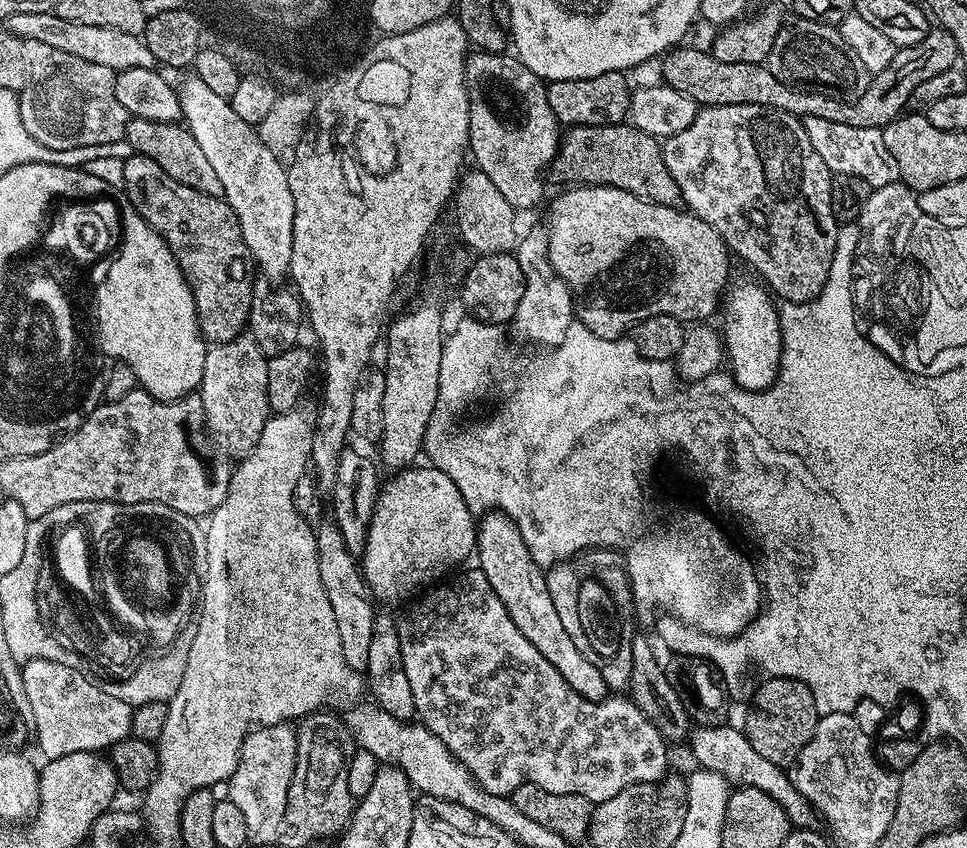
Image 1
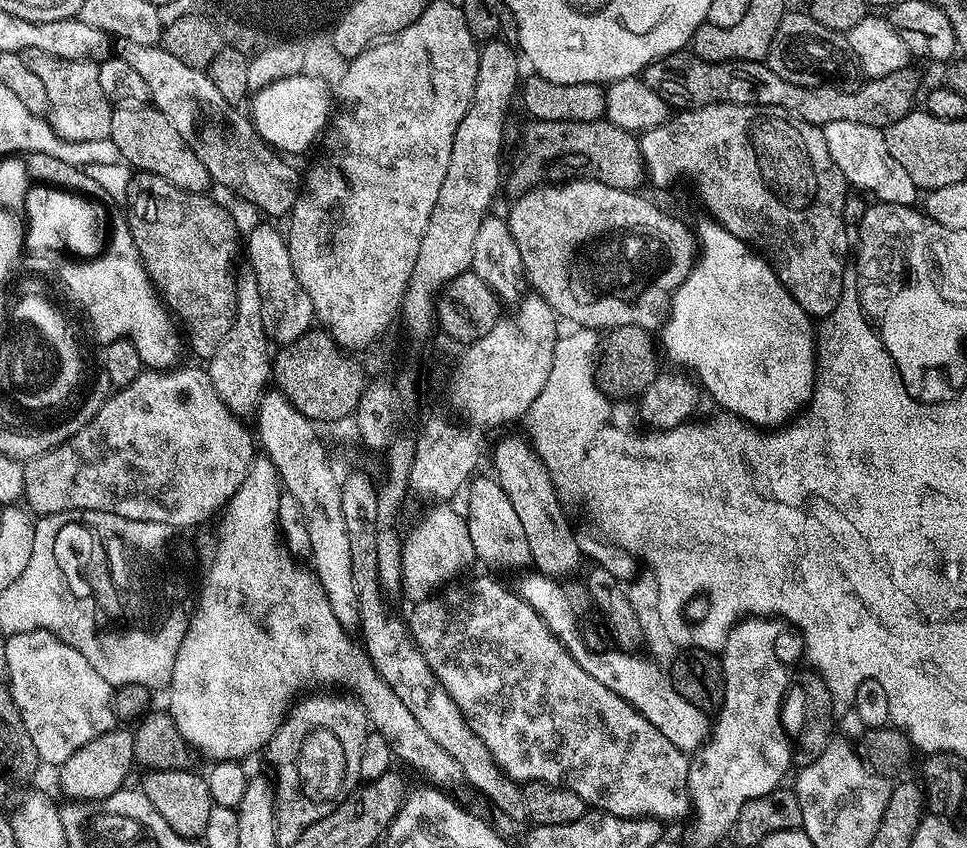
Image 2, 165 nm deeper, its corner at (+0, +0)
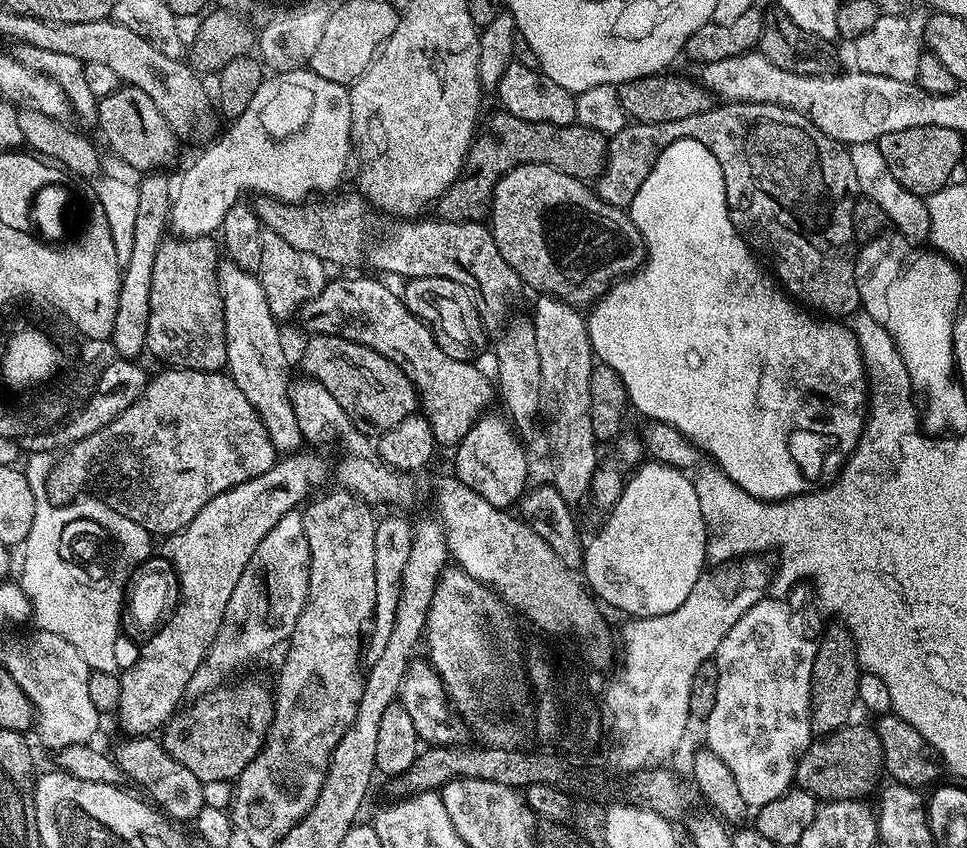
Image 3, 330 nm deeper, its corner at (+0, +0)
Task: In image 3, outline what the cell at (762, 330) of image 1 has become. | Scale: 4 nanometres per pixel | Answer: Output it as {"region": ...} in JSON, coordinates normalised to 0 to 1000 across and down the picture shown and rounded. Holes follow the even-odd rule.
{"region":[[[699,165],[695,170],[691,170],[688,175],[681,176],[678,190],[674,193],[674,199],[670,203],[670,209],[666,213],[661,213],[660,221],[655,225],[654,238],[651,242],[651,254],[656,267],[660,267],[662,278],[666,282],[668,294],[668,305],[664,315],[655,321],[654,324],[645,327],[644,330],[638,330],[615,358],[611,360],[610,367],[607,369],[608,379],[608,397],[612,404],[612,414],[615,423],[622,429],[631,432],[631,436],[635,436],[639,441],[639,446],[643,446],[643,450],[649,461],[649,471],[655,482],[659,481],[666,491],[671,491],[674,498],[679,500],[692,500],[699,504],[707,514],[710,514],[716,522],[730,539],[736,538],[735,546],[739,551],[747,553],[752,561],[759,567],[767,578],[771,578],[771,583],[776,583],[782,590],[791,592],[806,592],[809,590],[817,590],[821,585],[829,585],[837,579],[838,573],[843,572],[848,560],[852,555],[863,558],[866,554],[873,551],[874,542],[880,538],[885,529],[885,524],[889,519],[889,514],[893,509],[893,496],[896,494],[896,478],[900,472],[900,455],[896,449],[896,440],[893,436],[893,419],[889,415],[890,402],[876,387],[876,381],[861,380],[856,375],[845,375],[843,371],[837,370],[820,350],[816,349],[811,343],[810,338],[793,320],[792,322],[786,317],[787,308],[780,301],[779,294],[776,291],[772,283],[766,278],[764,271],[759,267],[759,262],[753,251],[753,239],[751,238],[751,215],[747,210],[747,196],[743,196],[743,186],[738,186],[738,182],[734,182],[734,177],[730,177],[730,172],[726,172],[726,167],[718,167],[717,165]]]}

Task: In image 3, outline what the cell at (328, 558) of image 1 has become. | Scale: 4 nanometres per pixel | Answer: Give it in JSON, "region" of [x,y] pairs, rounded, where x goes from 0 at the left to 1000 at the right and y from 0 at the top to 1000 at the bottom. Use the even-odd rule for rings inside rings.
{"region":[[[235,304],[226,308],[225,320],[236,400],[235,442],[240,445],[246,460],[250,460],[254,469],[259,469],[286,534],[301,535],[311,532],[316,520],[308,502],[308,493],[304,493],[300,447],[294,440],[294,429],[290,426],[290,392],[285,388],[287,379],[277,360],[277,347],[273,343],[273,336],[269,334],[268,324],[252,320]]]}

